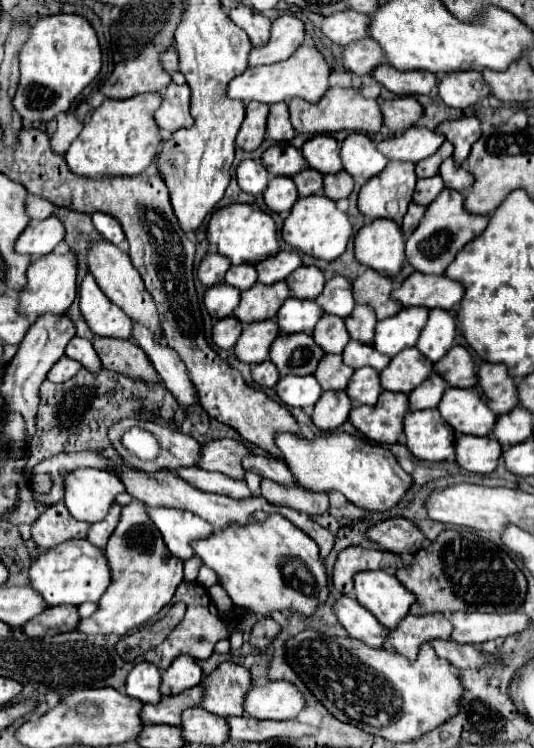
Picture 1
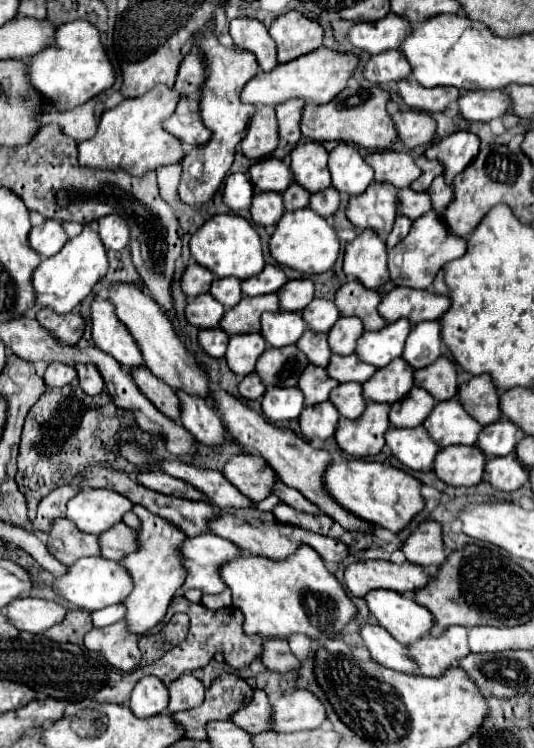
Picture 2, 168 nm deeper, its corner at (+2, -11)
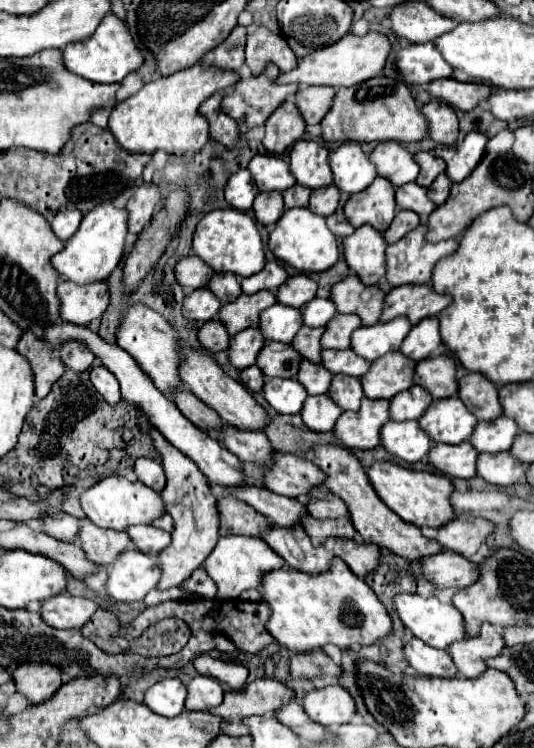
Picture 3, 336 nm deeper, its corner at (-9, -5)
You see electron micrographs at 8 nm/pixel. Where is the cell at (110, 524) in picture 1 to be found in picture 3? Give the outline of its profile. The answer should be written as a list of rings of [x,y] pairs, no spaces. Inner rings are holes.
[[[132,525],[126,529],[126,533],[132,537],[132,545],[150,557],[158,557],[158,553],[172,541],[170,533],[154,525]]]

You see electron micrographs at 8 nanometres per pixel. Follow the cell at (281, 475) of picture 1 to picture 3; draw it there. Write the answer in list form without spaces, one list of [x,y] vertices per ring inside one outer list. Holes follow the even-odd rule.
[[[314,487],[310,491],[312,501],[308,505],[308,511],[316,519],[338,519],[338,517],[350,517],[348,507],[344,501],[332,493],[320,493],[320,487]]]

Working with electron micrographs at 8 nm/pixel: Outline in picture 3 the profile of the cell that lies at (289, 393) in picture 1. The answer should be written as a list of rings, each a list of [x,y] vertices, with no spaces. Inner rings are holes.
[[[266,379],[262,387],[264,399],[278,413],[300,413],[304,399],[308,397],[306,389],[296,379]]]

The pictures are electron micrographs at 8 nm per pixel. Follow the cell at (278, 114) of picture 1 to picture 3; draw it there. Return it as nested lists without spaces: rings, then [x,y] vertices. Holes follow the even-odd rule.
[[[300,87],[296,93],[296,107],[308,125],[316,125],[332,107],[334,95],[336,89],[332,87]]]

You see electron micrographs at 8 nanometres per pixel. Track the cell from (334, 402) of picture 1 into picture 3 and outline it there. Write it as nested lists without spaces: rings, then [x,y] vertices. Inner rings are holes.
[[[328,395],[308,397],[300,411],[304,425],[312,431],[332,431],[340,415],[342,409]]]

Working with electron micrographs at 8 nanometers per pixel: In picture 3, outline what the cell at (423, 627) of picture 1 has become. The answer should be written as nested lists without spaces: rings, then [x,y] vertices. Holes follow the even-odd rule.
[[[484,625],[480,637],[468,637],[448,647],[448,653],[456,661],[458,673],[464,679],[480,677],[488,667],[486,659],[498,657],[504,649],[504,637],[494,625]]]

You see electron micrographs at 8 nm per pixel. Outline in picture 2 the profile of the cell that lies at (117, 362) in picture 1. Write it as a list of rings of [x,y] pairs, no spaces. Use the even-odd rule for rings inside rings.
[[[133,367],[133,369],[131,369],[131,377],[133,377],[135,385],[139,387],[139,391],[141,391],[163,415],[167,415],[169,419],[177,421],[177,411],[179,411],[177,399],[175,399],[175,395],[173,395],[173,389],[171,389],[165,381],[157,379],[147,367]]]

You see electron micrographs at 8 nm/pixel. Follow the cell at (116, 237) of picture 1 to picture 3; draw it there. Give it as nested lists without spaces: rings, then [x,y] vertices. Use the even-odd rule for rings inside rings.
[[[142,181],[138,191],[134,193],[134,197],[126,205],[130,233],[138,235],[148,225],[148,221],[152,219],[152,213],[156,209],[156,205],[160,203],[160,199],[162,199],[160,187],[156,183],[144,183]]]

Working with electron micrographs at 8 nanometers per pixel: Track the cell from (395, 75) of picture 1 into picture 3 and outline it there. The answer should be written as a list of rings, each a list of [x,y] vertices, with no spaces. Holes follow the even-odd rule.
[[[452,77],[432,81],[430,85],[426,85],[426,89],[436,99],[442,99],[444,103],[448,103],[450,107],[460,109],[460,111],[472,111],[474,107],[478,107],[480,101],[488,99],[492,95],[492,91],[494,91],[488,85],[460,83],[460,81],[452,79]]]

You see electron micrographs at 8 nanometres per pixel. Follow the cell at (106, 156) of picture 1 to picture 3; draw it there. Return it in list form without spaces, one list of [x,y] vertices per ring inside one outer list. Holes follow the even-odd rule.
[[[202,63],[182,69],[174,75],[160,77],[156,81],[146,83],[138,93],[128,97],[122,103],[116,103],[108,129],[114,133],[116,141],[130,153],[154,153],[162,149],[166,153],[182,155],[190,149],[200,151],[208,139],[208,121],[200,115],[198,107],[216,91],[232,87],[240,79],[236,71],[224,71],[216,67],[206,67]]]

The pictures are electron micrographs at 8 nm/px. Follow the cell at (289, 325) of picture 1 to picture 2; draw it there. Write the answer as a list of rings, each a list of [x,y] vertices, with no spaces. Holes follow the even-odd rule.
[[[265,313],[261,317],[261,335],[267,339],[271,347],[287,347],[295,345],[299,337],[307,331],[307,321],[301,313]]]

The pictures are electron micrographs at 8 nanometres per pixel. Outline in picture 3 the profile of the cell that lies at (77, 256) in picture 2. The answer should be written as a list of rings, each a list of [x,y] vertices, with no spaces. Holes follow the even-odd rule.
[[[102,201],[100,205],[92,207],[78,231],[72,239],[64,243],[64,249],[52,257],[52,265],[64,279],[70,279],[78,285],[88,285],[92,281],[104,281],[116,269],[122,259],[124,245],[128,235],[128,213],[122,207],[114,207],[114,201]]]

